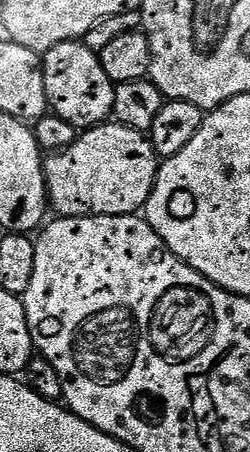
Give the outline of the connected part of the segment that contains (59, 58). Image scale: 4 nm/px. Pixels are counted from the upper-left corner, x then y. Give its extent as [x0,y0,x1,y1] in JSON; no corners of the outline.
[43,40,115,130]

